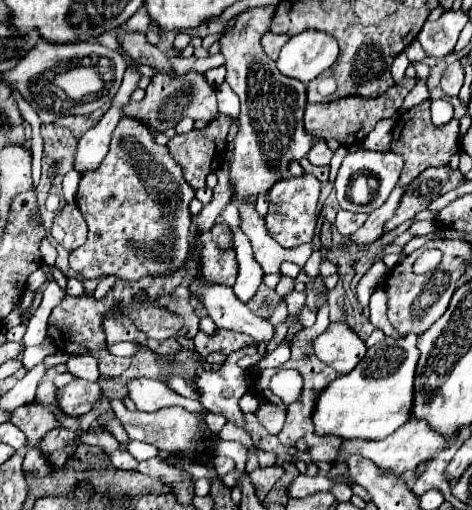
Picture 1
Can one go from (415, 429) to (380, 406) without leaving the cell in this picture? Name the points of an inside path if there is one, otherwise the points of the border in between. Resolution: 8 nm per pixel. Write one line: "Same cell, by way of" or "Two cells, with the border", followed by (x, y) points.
Two cells, with the border (343, 441), (357, 439), (383, 440), (390, 434), (393, 434), (400, 426), (409, 422), (411, 417)

